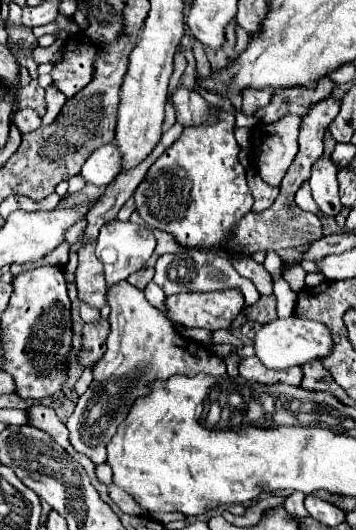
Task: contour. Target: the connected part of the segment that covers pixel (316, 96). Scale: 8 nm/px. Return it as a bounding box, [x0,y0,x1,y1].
[258,78,334,124]

